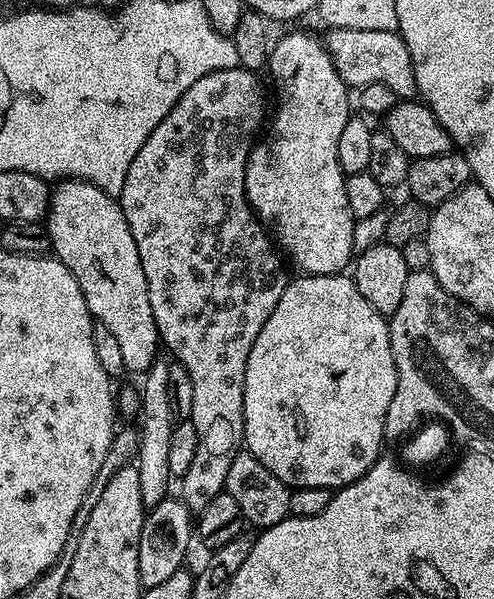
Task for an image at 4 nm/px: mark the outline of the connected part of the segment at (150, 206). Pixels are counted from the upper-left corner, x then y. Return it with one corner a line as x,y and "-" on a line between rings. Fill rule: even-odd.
239,66
227,68
226,70
214,70
210,74
198,78
194,82
194,86
190,86
190,90
186,90
186,94
182,94
182,98
178,98
178,102
170,110
170,114
166,114
166,118
162,118
162,122
158,122
158,126
154,126
154,130
150,134
150,138
146,138
142,150
138,150
138,154
134,154
134,162
130,162
130,170
126,170
126,182
122,182
122,190
118,197
118,203
122,210
122,214
130,226
130,234
134,234
134,246
138,246
138,258
142,258
142,270
146,274
146,286
150,290
150,310
154,310
154,322
160,331
160,339
163,347
165,349
169,348
169,350
176,355
173,356
175,363
186,366
186,374
190,374
190,382
194,382
194,410
192,411
191,420
194,424
194,429
197,431
197,450
194,454
194,460
190,464
190,468
186,470
184,476
179,477
178,480
181,492
179,492
179,495
182,497
184,505
194,514
201,512
215,496
224,491
226,470
230,470
230,462
234,462
236,453
241,451
244,442
244,379
246,378
246,358
250,358
250,346
254,346
254,338
258,338
258,334
262,331
262,326
266,326
266,318
270,318
270,314
274,314
274,306
278,306
278,298
282,298
282,290
288,285
290,279
289,273
284,273
285,261
282,259
277,245
274,243
271,235
266,231
264,225
256,219
252,207
248,204
248,195
244,189
244,175
246,174
246,166
248,165
248,153
251,152
254,147
254,141
252,141
252,139
255,138
256,131
260,128
260,123
262,123
263,120
265,123
266,120
266,112
264,116
264,88
260,85
260,79
261,77
257,75
257,73
247,72
245,68

